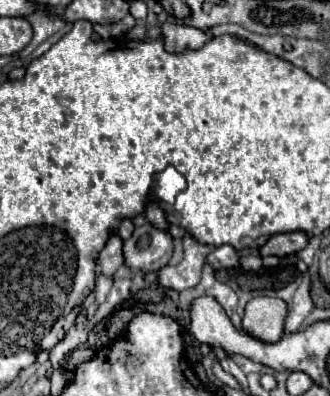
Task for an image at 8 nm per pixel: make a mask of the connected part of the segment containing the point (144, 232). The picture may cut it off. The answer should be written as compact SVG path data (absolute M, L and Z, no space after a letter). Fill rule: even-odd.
M149 222L135 228L133 236L123 244L125 264L131 270L157 272L167 266L173 254L173 238L169 232L153 228Z

